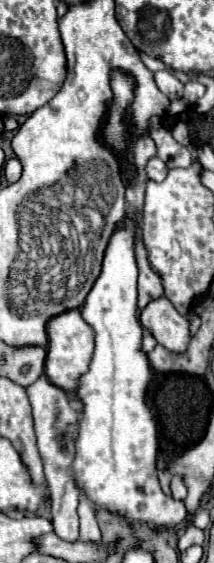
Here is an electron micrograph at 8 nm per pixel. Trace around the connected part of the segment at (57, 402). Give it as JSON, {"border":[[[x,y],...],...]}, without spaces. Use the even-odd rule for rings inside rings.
{"border":[[[46,375],[36,379],[32,385],[26,387],[30,403],[32,403],[32,413],[34,413],[34,431],[38,439],[38,449],[44,459],[44,473],[46,481],[52,493],[52,525],[54,533],[64,539],[64,541],[78,541],[78,487],[74,483],[70,463],[74,459],[74,437],[76,437],[76,419],[78,411],[66,397],[66,393],[52,385]]]}

